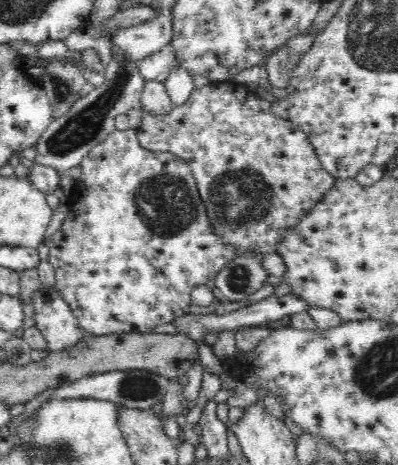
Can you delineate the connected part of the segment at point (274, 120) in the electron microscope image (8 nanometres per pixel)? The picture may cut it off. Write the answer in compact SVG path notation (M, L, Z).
M211 81L192 91L189 98L181 106L174 106L169 115L146 113L143 126L137 130L138 139L149 150L168 152L187 161L211 217L213 231L222 236L226 244L238 248L237 255L247 249L261 251L259 261L262 262L265 253L276 252L281 240L280 230L292 227L330 189L333 175L323 167L309 135L295 121L277 115L272 110L272 102L259 98L257 92L249 90L244 83Z

